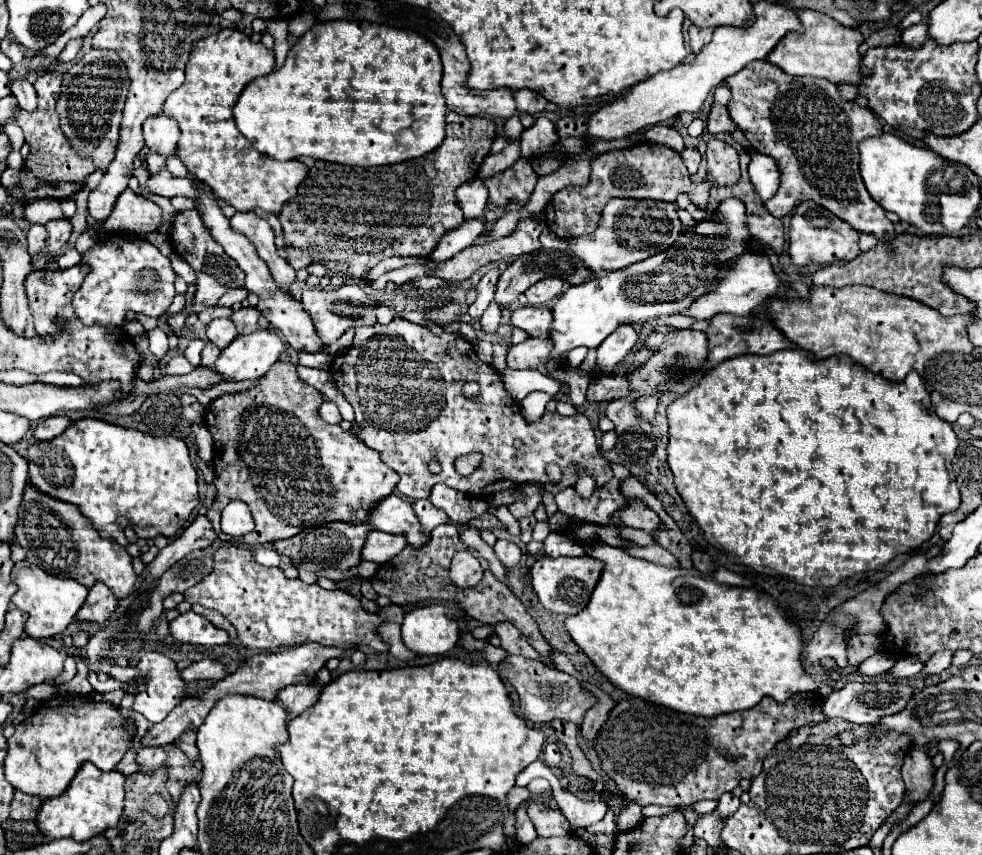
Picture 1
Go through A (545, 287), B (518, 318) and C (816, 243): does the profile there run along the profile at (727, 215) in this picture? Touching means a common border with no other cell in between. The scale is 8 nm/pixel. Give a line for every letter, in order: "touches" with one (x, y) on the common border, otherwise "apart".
A: touches (556, 299)
B: touches (551, 321)
C: apart

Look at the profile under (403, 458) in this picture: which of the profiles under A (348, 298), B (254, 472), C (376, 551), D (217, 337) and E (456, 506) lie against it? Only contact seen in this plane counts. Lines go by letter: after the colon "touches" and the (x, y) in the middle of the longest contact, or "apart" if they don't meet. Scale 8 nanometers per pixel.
A: touches (365, 325)
B: touches (380, 458)
C: apart
D: apart
E: touches (449, 486)

